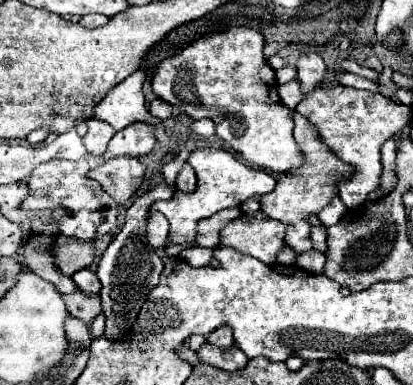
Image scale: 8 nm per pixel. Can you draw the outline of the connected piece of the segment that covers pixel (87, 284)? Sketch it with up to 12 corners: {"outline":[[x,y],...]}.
{"outline":[[89,268],[71,278],[81,292],[99,294],[101,282]]}

